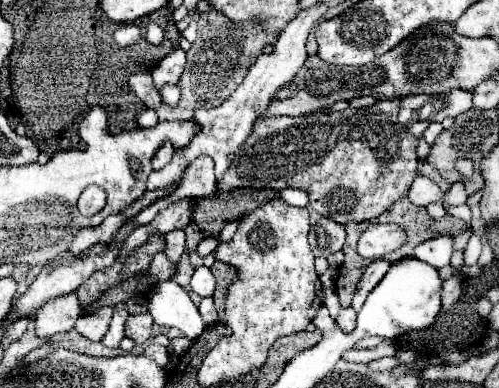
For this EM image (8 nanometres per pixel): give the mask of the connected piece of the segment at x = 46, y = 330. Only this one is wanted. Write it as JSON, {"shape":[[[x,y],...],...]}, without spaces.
{"shape":[[[68,294],[66,298],[56,298],[54,302],[46,302],[44,310],[40,310],[34,316],[36,336],[42,338],[68,332],[70,328],[74,328],[78,314],[80,314],[80,304],[76,294]]]}

